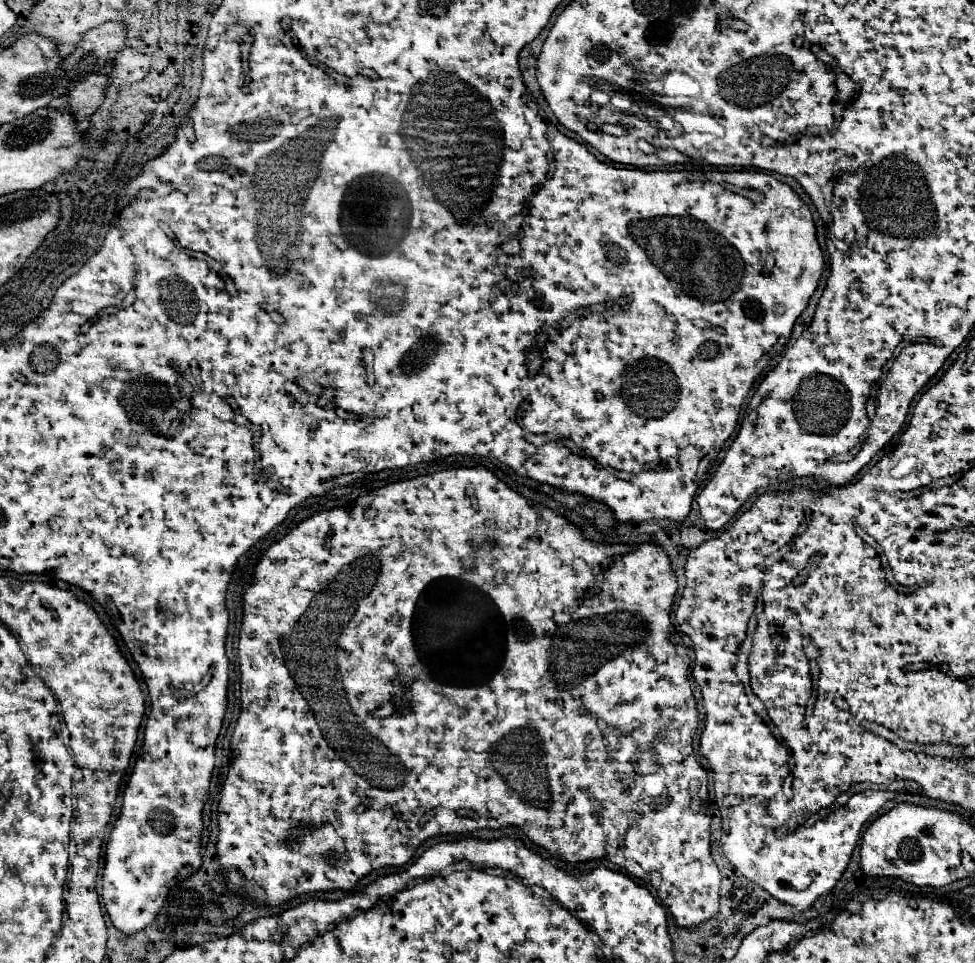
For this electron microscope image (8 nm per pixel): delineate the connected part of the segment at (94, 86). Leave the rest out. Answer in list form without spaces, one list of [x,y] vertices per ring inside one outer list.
[[[107,72],[91,74],[71,92],[69,108],[73,110],[77,124],[85,122],[103,104],[105,92],[109,88],[109,78],[111,76]]]

